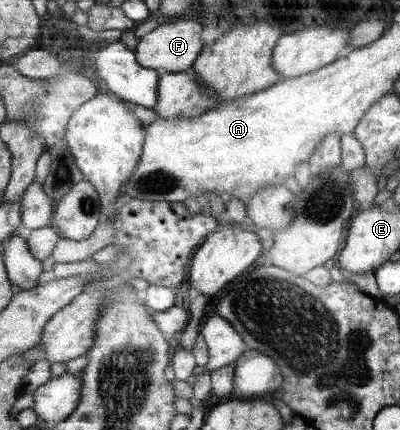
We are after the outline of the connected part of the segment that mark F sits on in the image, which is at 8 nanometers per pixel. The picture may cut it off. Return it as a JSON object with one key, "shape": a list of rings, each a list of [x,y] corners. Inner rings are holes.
{"shape":[[[178,20],[175,23],[160,23],[160,26],[144,35],[137,47],[137,59],[142,66],[148,68],[155,68],[160,70],[163,68],[166,72],[187,72],[191,71],[195,65],[196,60],[200,57],[204,47],[202,46],[202,32],[204,32],[204,26],[194,22],[194,20]]]}

